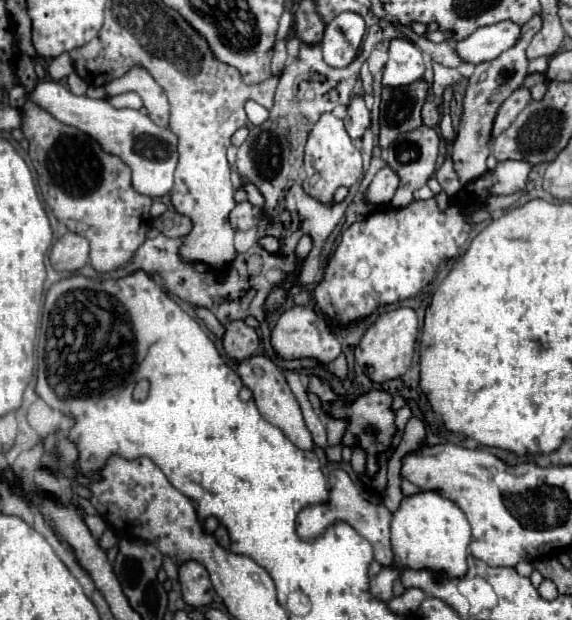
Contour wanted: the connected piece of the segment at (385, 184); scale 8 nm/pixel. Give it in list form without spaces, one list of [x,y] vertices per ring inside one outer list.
[[[388,166],[382,168],[382,170],[374,176],[374,180],[370,182],[368,190],[364,192],[366,204],[370,204],[370,206],[386,206],[386,204],[392,200],[398,184],[400,184],[400,180],[398,180],[398,176],[392,172],[392,168],[388,168]]]

